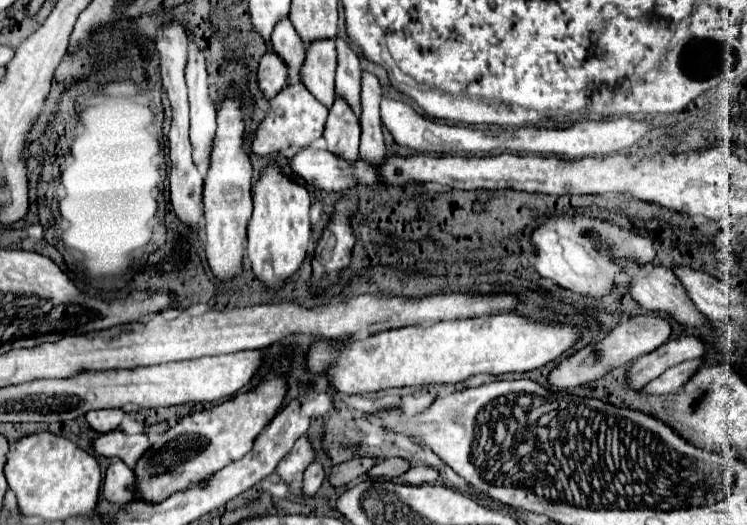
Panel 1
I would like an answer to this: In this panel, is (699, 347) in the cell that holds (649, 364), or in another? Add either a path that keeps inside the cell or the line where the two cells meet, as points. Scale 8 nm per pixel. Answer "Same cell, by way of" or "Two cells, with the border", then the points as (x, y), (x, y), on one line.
Same cell, by way of (674, 355)

